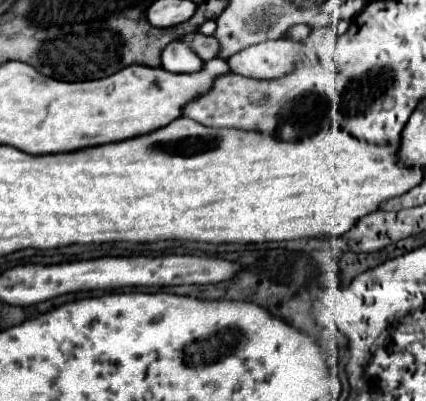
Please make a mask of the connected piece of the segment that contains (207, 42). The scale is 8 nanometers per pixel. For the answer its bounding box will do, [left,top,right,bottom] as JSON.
[178,31,216,61]

